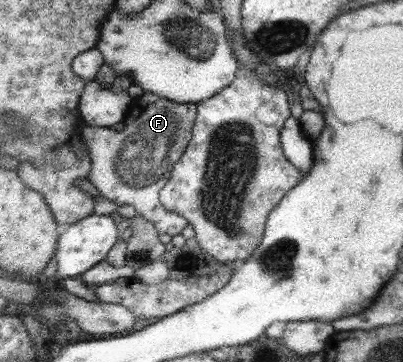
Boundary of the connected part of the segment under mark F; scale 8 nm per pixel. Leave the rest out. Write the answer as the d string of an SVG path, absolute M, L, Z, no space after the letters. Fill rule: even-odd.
M144 92L133 100L130 115L123 119L124 127L98 127L86 126L80 130L81 139L88 145L93 158L92 170L88 181L108 201L120 205L132 205L137 214L150 221L158 230L158 233L166 235L178 235L189 226L189 221L177 212L170 212L162 206L158 200L159 191L173 176L173 168L185 154L188 143L193 139L194 122L197 119L197 104L178 103L162 98L150 92Z

